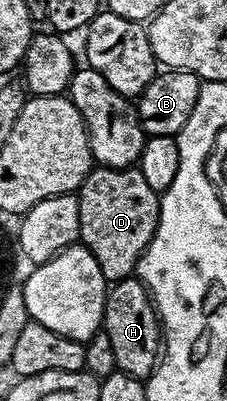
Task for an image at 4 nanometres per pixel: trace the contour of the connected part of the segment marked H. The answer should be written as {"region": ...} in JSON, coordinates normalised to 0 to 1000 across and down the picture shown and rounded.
{"region":[[[586,686],[551,696],[551,701],[507,703],[480,718],[458,748],[458,808],[449,825],[467,835],[485,835],[485,855],[502,863],[511,918],[524,928],[564,930],[577,940],[621,945],[648,945],[670,938],[696,908],[696,893],[714,880],[714,823],[705,818],[696,773],[674,743],[656,738],[656,721],[617,703],[612,691]]]}

